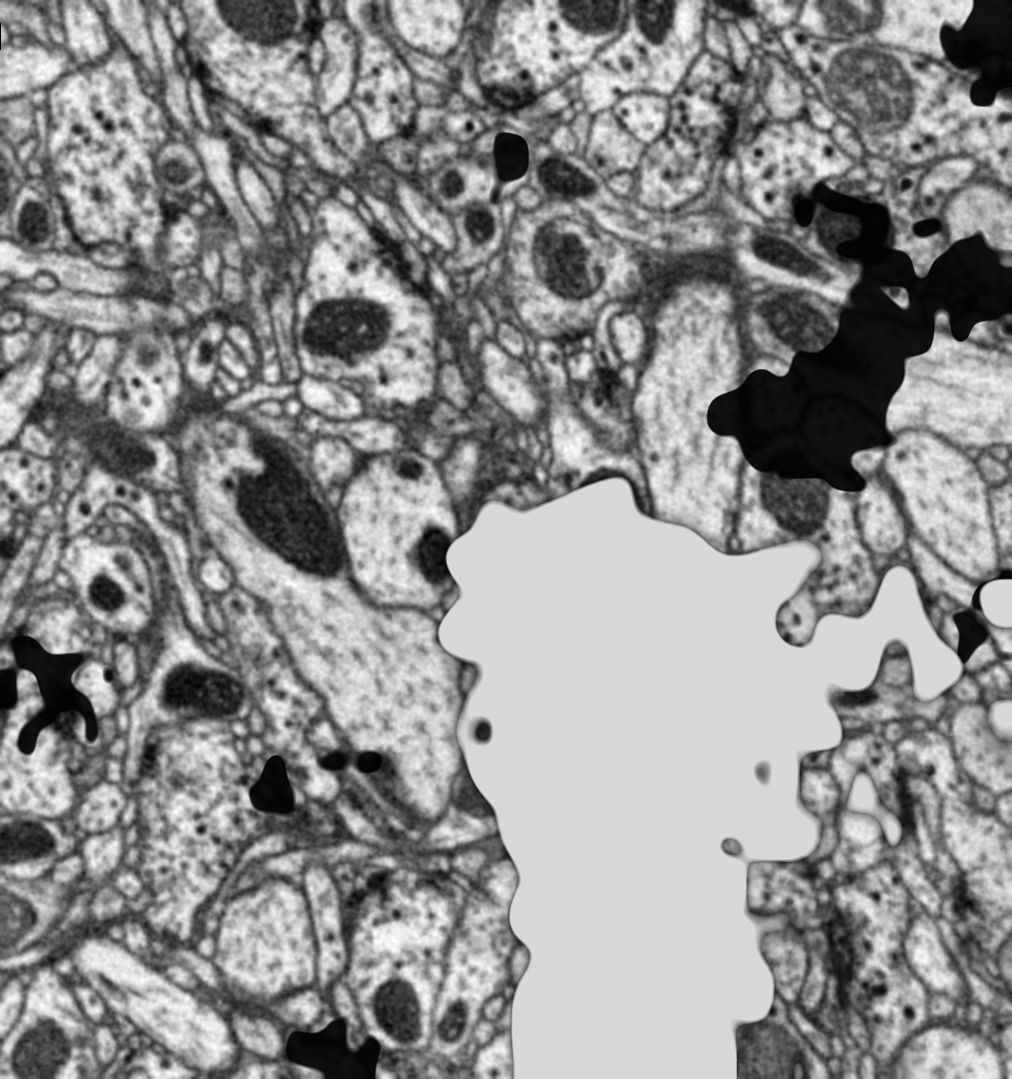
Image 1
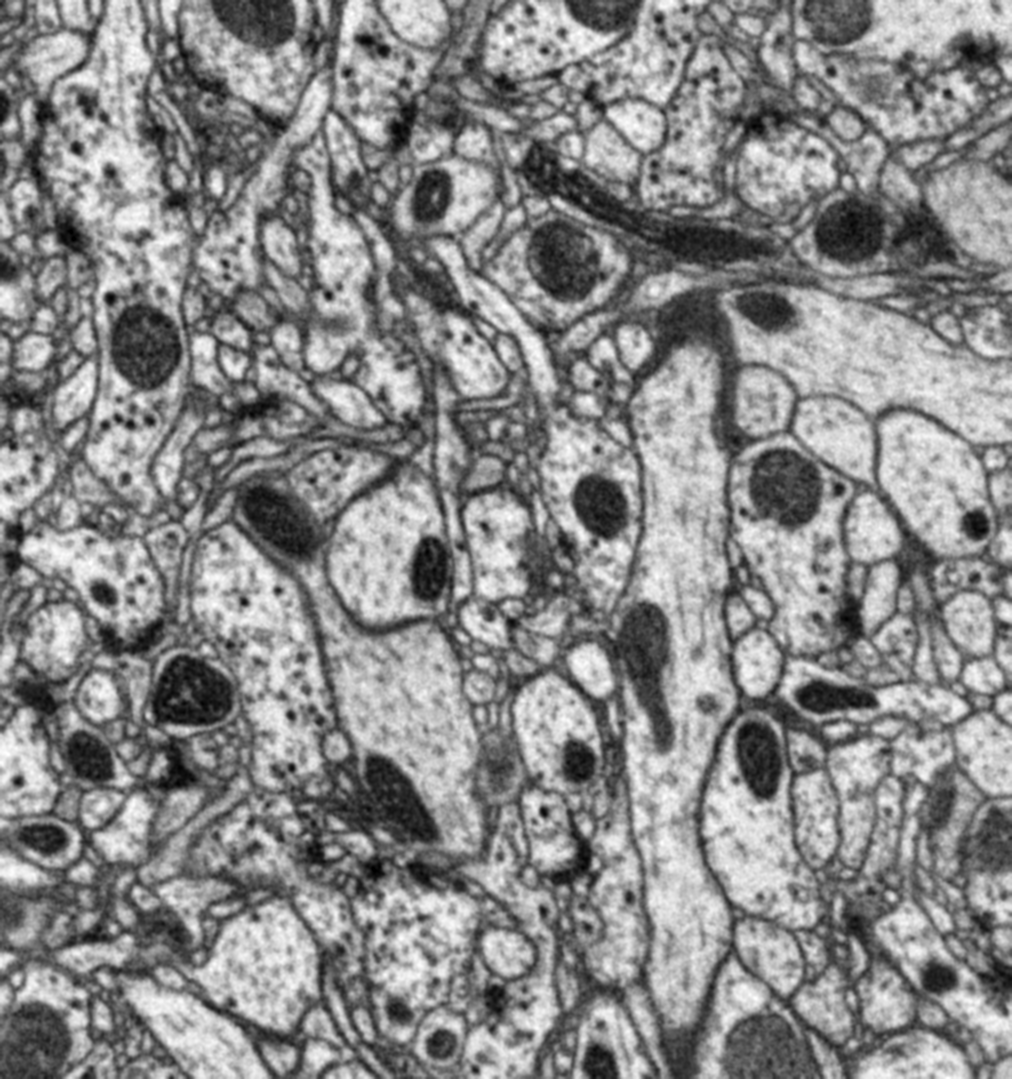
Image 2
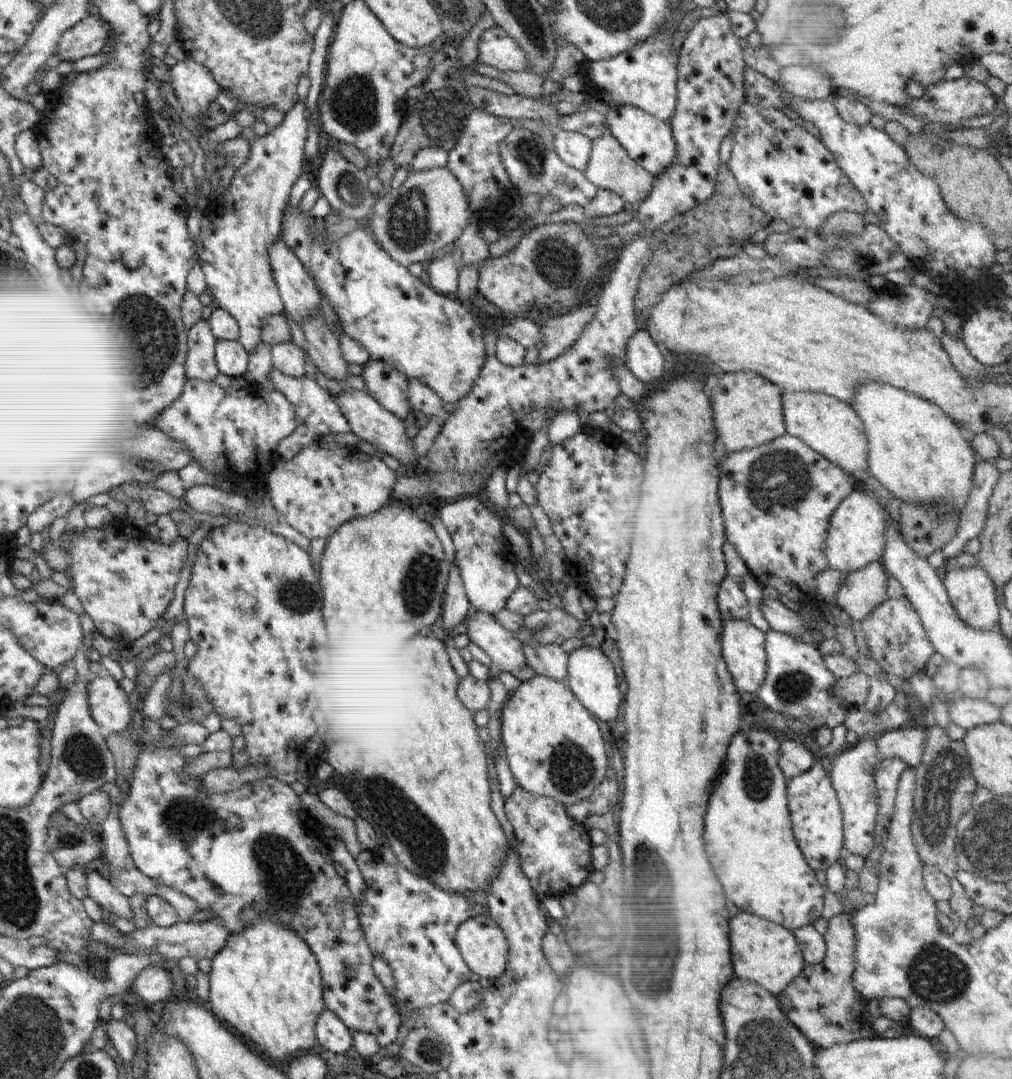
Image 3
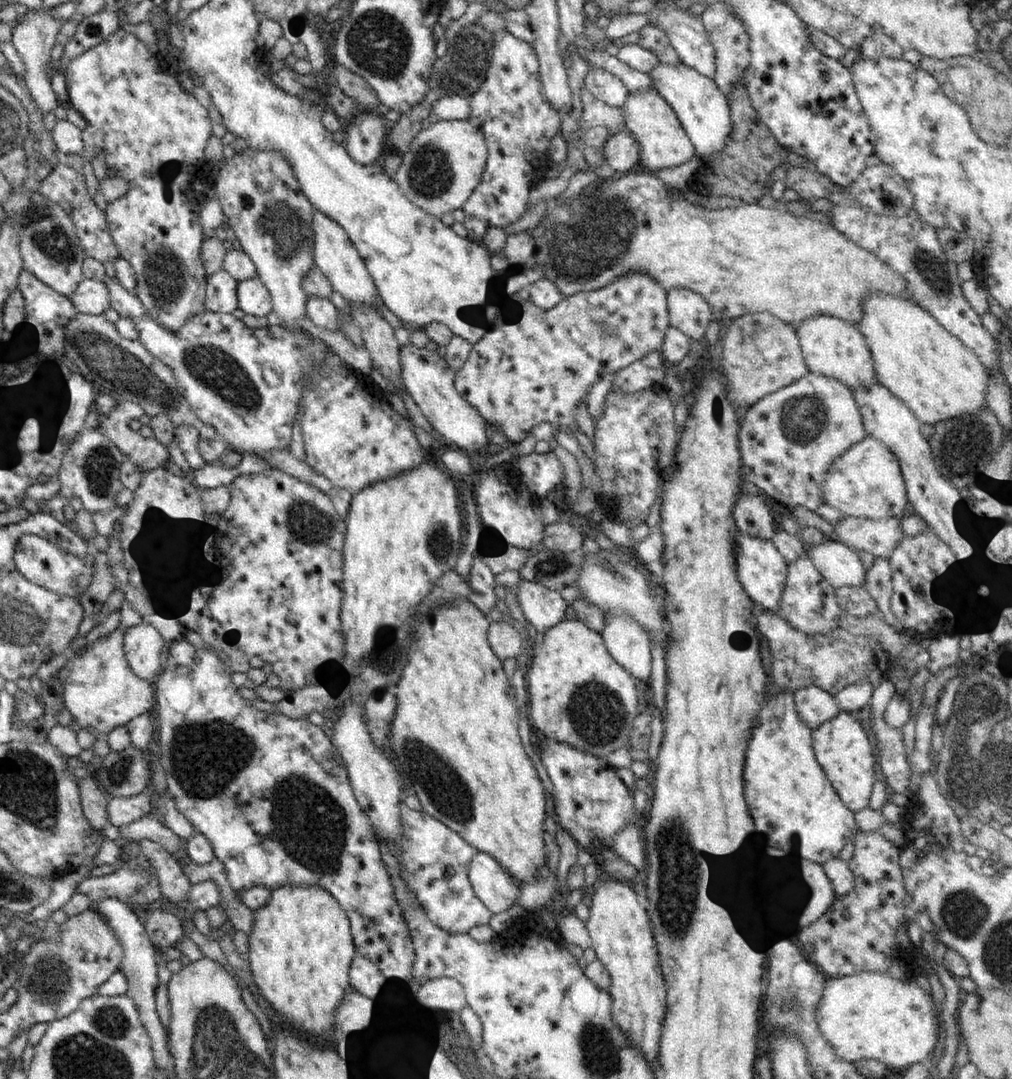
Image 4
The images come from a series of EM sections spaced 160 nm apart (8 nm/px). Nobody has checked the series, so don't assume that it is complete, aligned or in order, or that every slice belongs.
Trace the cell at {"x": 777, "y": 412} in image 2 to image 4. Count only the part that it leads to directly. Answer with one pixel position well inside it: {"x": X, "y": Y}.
{"x": 762, "y": 355}

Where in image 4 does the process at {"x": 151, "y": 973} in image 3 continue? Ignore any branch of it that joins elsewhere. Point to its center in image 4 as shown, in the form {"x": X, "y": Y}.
{"x": 165, "y": 930}

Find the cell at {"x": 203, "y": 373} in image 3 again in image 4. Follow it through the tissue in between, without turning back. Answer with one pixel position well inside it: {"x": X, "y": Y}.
{"x": 222, "y": 289}

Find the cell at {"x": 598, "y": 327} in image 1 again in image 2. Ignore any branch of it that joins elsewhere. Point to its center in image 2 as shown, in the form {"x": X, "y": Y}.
{"x": 604, "y": 356}

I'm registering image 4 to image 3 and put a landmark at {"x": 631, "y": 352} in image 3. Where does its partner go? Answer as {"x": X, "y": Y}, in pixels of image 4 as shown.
{"x": 662, "y": 293}

